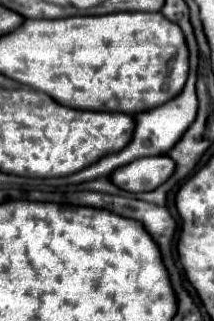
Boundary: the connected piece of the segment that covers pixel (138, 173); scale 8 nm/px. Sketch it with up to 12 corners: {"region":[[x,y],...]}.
{"region":[[150,156],[118,168],[110,180],[148,192],[170,180],[176,162]]}

